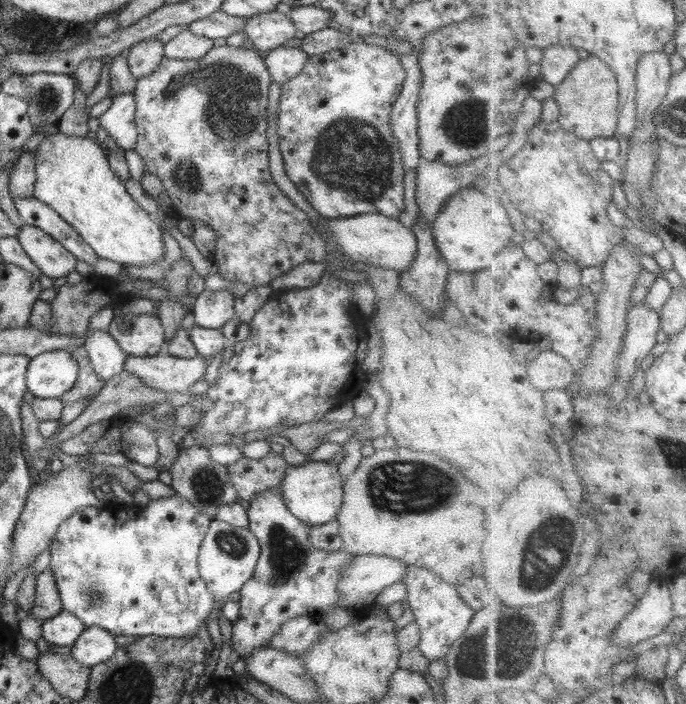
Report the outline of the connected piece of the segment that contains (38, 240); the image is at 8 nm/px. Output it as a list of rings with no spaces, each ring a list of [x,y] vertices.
[[[22,225],[16,238],[42,275],[54,279],[67,276],[78,264],[78,259],[60,242],[36,226]]]

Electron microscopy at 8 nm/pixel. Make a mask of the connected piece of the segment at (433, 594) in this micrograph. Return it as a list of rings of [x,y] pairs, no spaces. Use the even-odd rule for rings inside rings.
[[[406,565],[406,575],[402,577],[402,584],[406,586],[408,601],[414,614],[414,622],[420,628],[420,642],[418,650],[428,658],[428,661],[445,658],[450,645],[458,640],[470,624],[470,619],[476,611],[476,601],[472,595],[463,589],[458,589],[432,573],[431,570]]]

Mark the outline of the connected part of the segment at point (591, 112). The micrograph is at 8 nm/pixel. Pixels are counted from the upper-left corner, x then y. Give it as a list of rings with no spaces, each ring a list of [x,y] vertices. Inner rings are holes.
[[[591,54],[582,60],[558,86],[555,97],[562,110],[559,122],[566,130],[589,141],[616,136],[620,126],[621,86],[616,70],[604,59]]]

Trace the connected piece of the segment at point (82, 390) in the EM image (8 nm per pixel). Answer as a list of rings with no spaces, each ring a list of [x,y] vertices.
[[[82,345],[76,347],[71,353],[78,363],[79,375],[74,386],[60,398],[64,404],[78,402],[82,398],[93,398],[106,383],[95,370],[92,370],[92,363],[88,360],[86,349]]]

